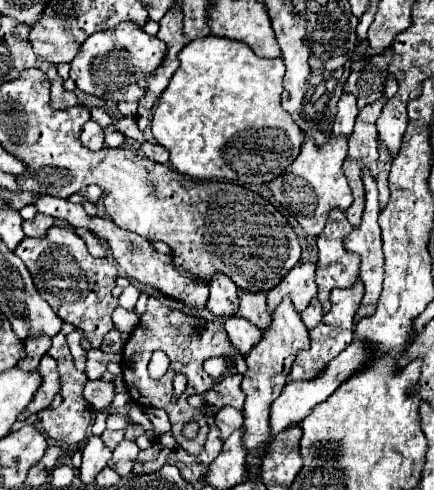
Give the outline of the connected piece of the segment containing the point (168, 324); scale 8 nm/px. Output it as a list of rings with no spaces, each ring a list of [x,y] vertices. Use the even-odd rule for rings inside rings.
[[[152,295],[148,299],[146,313],[140,317],[140,323],[130,333],[130,339],[124,345],[122,375],[124,375],[124,383],[126,383],[126,389],[128,389],[130,397],[132,397],[132,401],[136,405],[140,405],[140,407],[146,405],[146,407],[164,409],[168,413],[168,417],[170,417],[172,433],[174,433],[178,445],[184,451],[188,451],[190,455],[200,455],[204,451],[204,443],[206,443],[206,435],[208,435],[206,419],[202,417],[200,409],[194,409],[194,407],[188,405],[186,397],[180,397],[178,401],[172,397],[172,377],[174,377],[176,371],[182,371],[186,375],[186,379],[188,379],[184,395],[196,395],[196,393],[200,395],[204,391],[210,391],[212,385],[214,385],[214,379],[202,369],[202,363],[206,359],[210,359],[210,357],[224,357],[226,361],[232,361],[232,355],[240,355],[240,353],[236,353],[236,349],[232,349],[232,343],[228,341],[228,335],[226,335],[224,327],[220,325],[220,321],[204,321],[204,319],[198,319],[194,315],[186,315],[180,309],[168,309],[158,295]],[[156,349],[162,349],[170,359],[168,373],[158,381],[150,379],[148,371],[146,371],[150,355]],[[190,421],[196,421],[200,425],[200,431],[198,431],[198,435],[194,439],[186,439],[182,435],[182,429]]]

